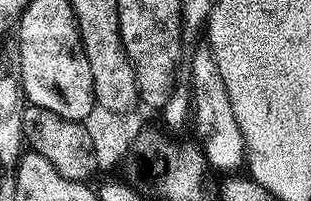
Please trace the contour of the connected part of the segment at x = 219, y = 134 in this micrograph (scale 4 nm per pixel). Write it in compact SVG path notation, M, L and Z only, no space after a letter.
M209 46L202 49L190 60L190 102L192 105L192 128L198 131L197 143L202 155L211 169L226 174L237 173L245 165L246 147L236 126L236 114L232 114L232 102L228 102L228 89L224 87L224 78L220 78L220 66L216 66L214 55Z

